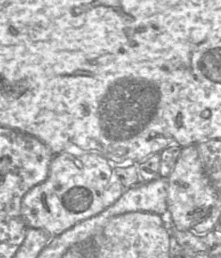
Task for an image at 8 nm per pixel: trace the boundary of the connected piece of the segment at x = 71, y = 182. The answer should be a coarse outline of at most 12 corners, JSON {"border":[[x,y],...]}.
{"border":[[62,151],[22,198],[27,228],[52,237],[125,188],[104,156]]}

